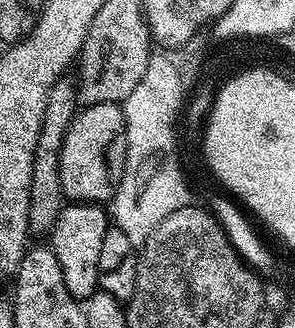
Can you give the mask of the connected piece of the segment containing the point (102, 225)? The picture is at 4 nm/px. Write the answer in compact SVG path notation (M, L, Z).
M67 203L57 215L55 225L49 234L49 244L53 255L57 255L57 263L61 267L61 275L65 275L65 287L69 287L69 295L76 299L86 299L97 289L97 258L101 252L101 239L105 239L105 231L109 228L109 213L99 203Z

